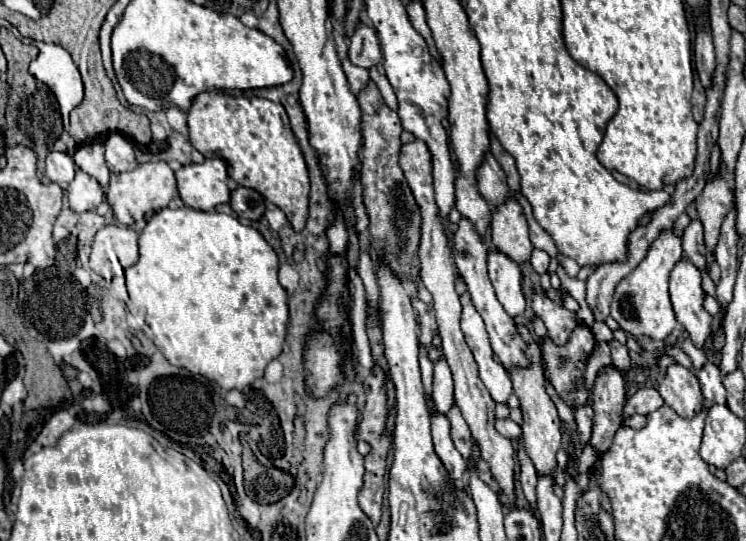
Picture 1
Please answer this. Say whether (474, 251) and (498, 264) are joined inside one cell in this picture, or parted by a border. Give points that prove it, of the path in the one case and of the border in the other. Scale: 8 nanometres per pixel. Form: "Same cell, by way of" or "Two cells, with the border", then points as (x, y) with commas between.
Two cells, with the border (488, 252), (488, 276), (490, 282), (493, 284), (494, 294), (497, 296), (498, 302), (501, 303), (501, 305), (503, 306), (505, 313), (517, 320)

